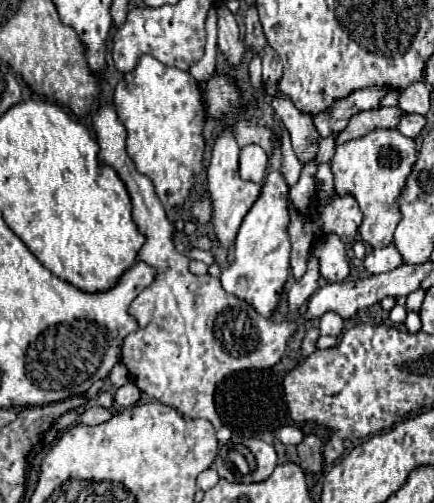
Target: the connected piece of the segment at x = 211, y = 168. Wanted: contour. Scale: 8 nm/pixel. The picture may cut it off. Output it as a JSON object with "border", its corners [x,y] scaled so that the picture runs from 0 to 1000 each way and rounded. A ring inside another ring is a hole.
{"border":[[[521,256],[493,280],[488,316],[484,316],[484,328],[475,336],[475,344],[479,344],[479,380],[484,380],[488,412],[493,412],[493,427],[488,427],[493,467],[498,467],[498,479],[516,495],[530,495],[539,487],[539,475],[544,475],[544,463],[548,463],[548,451],[553,451],[562,427],[585,408],[585,396],[599,388],[599,368],[553,356],[553,348],[548,348],[548,304],[553,304],[553,292],[548,292],[548,284],[535,268],[535,256]]]}

